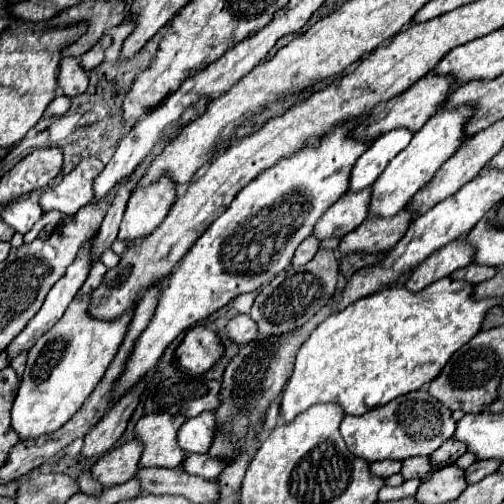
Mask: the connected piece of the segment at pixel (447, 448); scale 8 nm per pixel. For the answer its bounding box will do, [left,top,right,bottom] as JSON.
[430,439,466,471]

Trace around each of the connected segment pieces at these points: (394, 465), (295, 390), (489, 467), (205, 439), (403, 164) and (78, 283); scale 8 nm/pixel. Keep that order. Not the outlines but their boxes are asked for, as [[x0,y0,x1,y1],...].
[[370,461,402,479],[280,277,498,423],[466,461,500,485],[178,411,214,455],[368,107,470,217],[6,241,92,361]]

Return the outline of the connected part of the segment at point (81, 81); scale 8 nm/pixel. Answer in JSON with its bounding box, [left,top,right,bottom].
[58,57,88,97]

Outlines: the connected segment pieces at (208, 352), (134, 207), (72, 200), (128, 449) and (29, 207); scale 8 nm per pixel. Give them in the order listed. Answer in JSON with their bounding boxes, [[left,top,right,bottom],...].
[[174,325,222,375],[120,177,176,241],[40,159,104,215],[90,441,142,487],[2,199,44,235]]

